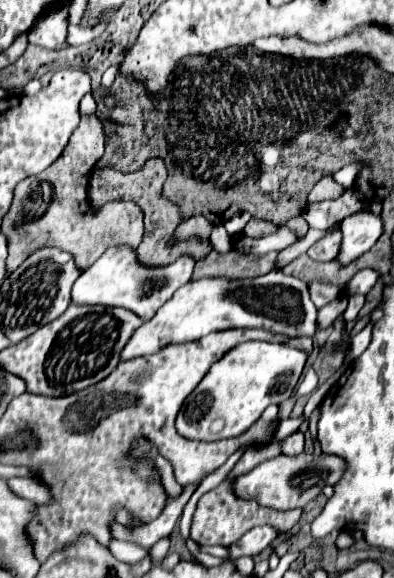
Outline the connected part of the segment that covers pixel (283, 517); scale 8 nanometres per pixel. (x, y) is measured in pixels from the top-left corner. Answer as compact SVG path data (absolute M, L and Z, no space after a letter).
M234 478L220 484L220 488L214 488L202 496L196 506L190 529L190 537L200 546L218 545L228 546L240 540L248 530L254 526L272 526L278 532L288 532L292 526L300 520L300 512L282 512L274 508L264 508L256 504L254 500L242 500L234 494Z

